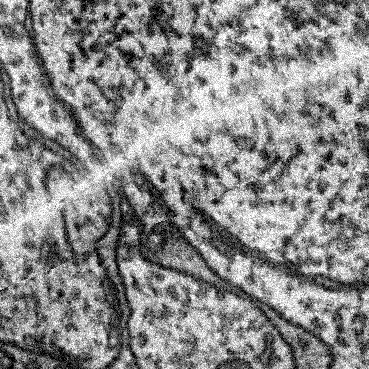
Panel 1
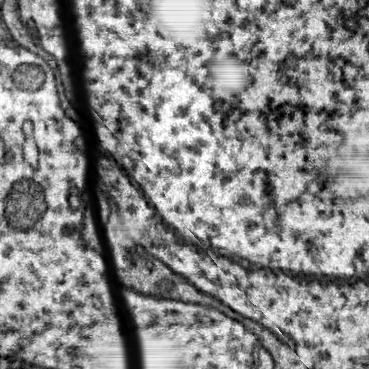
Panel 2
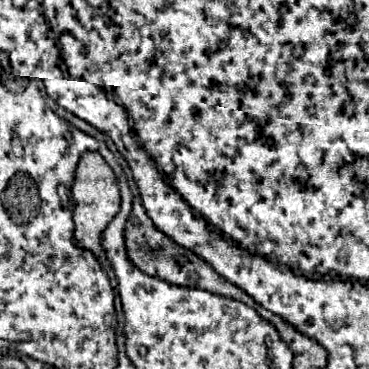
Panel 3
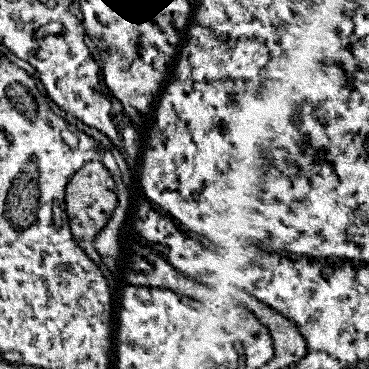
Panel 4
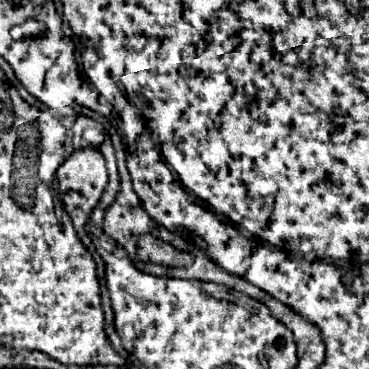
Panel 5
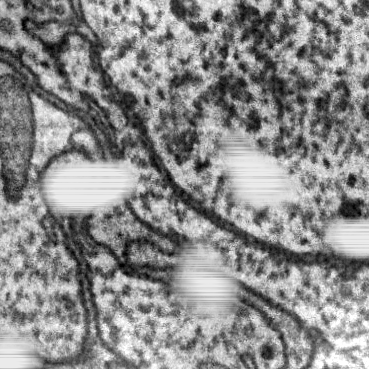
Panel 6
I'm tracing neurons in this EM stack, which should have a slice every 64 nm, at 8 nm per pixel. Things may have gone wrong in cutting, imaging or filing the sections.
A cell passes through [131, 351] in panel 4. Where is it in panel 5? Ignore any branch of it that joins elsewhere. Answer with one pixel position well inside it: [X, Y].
[219, 352]

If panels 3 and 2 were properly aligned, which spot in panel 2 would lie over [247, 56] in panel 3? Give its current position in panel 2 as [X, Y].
[245, 52]

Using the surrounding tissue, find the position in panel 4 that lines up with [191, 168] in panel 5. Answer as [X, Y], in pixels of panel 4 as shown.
[155, 174]

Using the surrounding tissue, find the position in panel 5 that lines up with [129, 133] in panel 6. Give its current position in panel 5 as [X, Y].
[141, 130]

